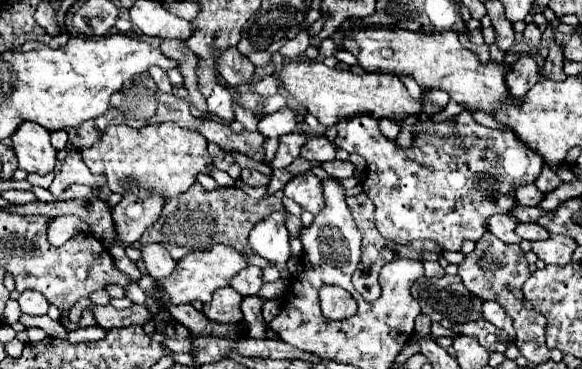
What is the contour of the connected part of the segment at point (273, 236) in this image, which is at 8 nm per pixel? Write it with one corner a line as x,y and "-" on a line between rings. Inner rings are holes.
287,209
273,211
271,215
255,223
249,239
257,255
275,263
281,269
281,275
289,277
285,263
291,257
291,245
289,245
289,231
285,227
285,219
287,219

